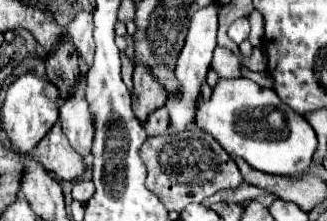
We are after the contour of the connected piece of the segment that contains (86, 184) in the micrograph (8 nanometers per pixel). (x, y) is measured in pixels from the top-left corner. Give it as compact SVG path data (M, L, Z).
M78 179L78 181L74 183L72 199L80 201L80 203L86 203L92 195L94 195L94 183L92 183L92 181L88 181L88 179Z

